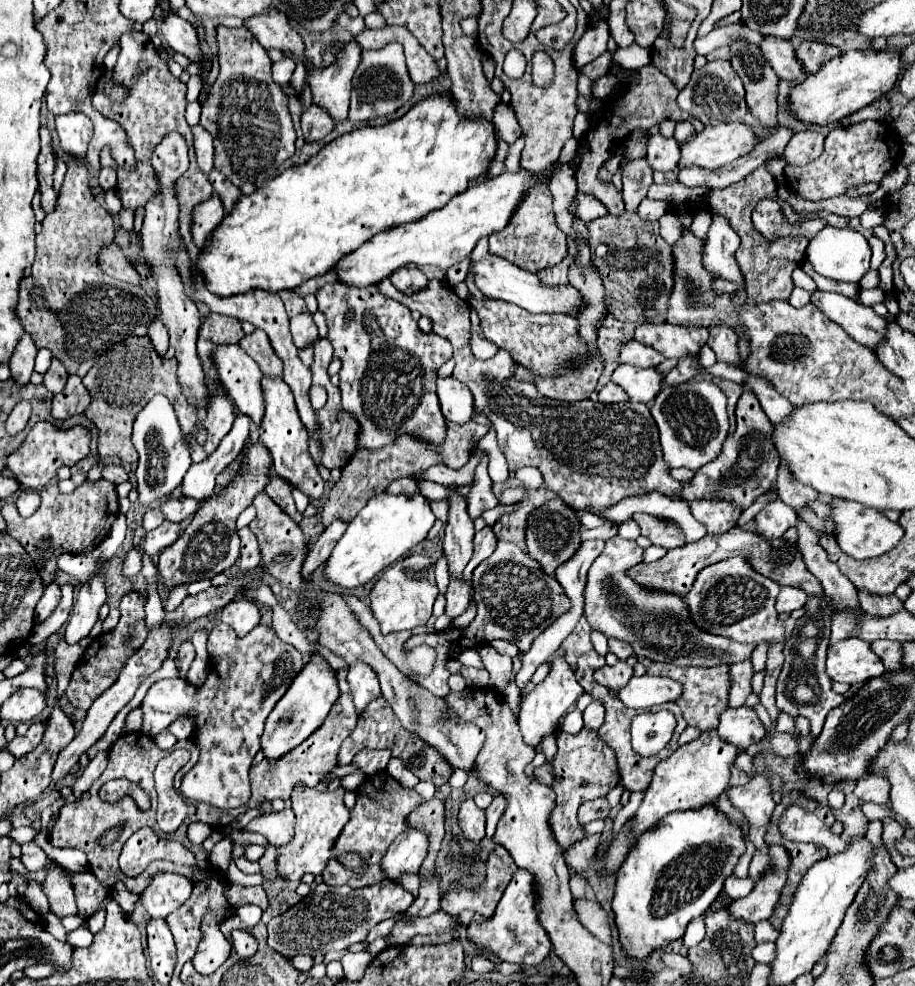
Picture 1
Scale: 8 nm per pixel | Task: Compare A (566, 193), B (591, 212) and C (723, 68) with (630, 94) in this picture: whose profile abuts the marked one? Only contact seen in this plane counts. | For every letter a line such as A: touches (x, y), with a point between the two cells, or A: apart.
A: touches (575, 181)
B: touches (595, 198)
C: touches (678, 104)

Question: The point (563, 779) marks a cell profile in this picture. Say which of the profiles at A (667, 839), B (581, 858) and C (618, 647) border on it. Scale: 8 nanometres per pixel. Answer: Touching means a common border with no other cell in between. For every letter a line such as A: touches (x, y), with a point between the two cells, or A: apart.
A: apart
B: touches (574, 843)
C: apart

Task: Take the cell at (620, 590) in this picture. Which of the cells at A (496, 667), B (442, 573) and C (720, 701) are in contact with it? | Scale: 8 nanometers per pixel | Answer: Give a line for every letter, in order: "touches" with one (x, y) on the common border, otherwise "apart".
A: apart
B: apart
C: touches (689, 665)

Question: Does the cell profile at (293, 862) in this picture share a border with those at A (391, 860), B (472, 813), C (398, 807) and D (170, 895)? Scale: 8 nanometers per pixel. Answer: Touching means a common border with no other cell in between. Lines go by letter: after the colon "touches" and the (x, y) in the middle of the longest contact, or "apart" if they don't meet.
A: apart
B: apart
C: touches (334, 843)
D: apart

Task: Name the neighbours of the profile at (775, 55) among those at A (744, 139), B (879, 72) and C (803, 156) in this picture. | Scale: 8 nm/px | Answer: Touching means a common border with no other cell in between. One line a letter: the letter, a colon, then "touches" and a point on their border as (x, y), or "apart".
A: apart
B: touches (803, 81)
C: apart

